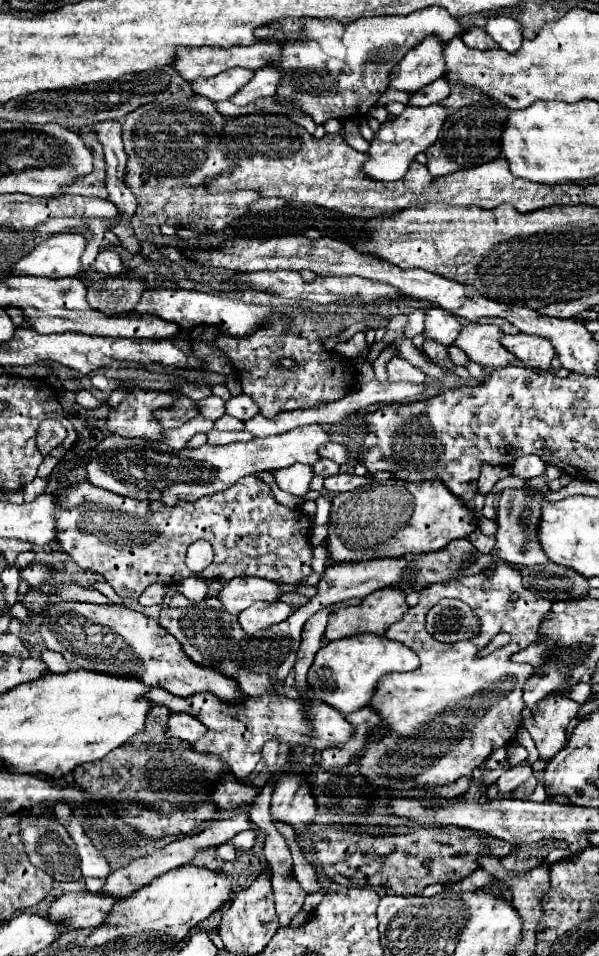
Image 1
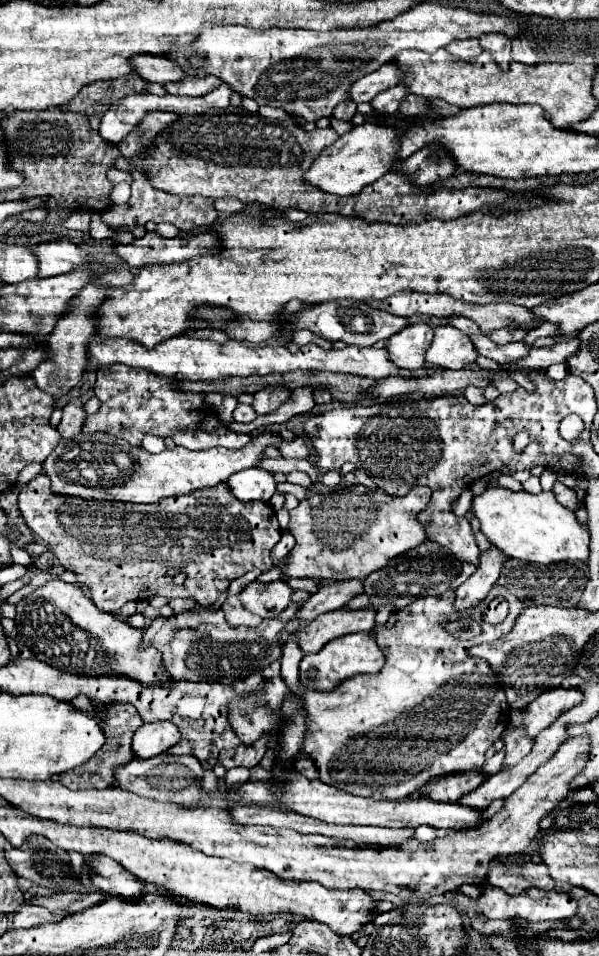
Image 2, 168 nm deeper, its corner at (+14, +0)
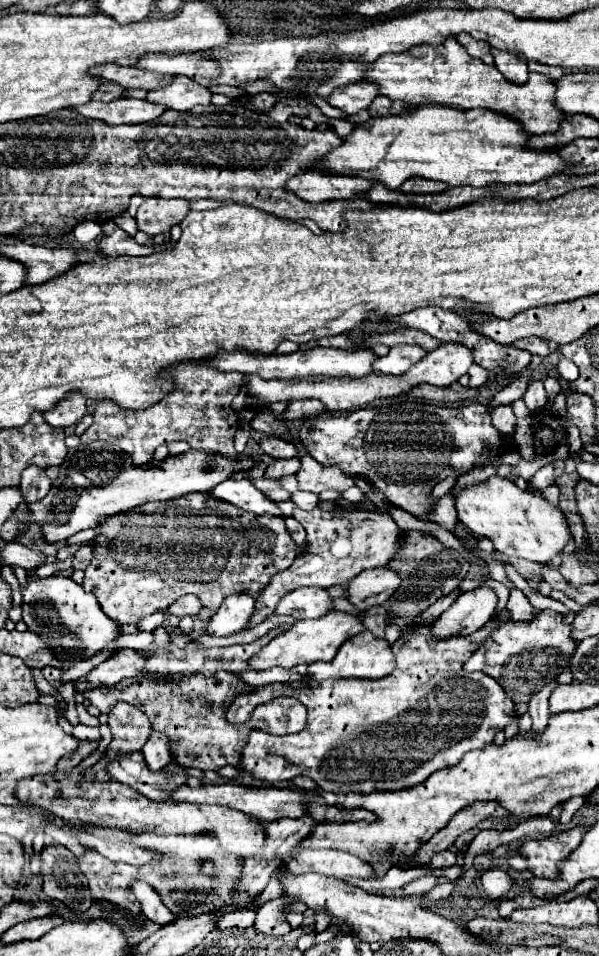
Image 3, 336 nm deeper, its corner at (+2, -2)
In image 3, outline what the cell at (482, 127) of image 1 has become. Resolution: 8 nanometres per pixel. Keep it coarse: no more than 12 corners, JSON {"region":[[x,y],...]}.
{"region":[[412,177],[402,183],[406,193],[440,193],[448,185],[424,177]]}

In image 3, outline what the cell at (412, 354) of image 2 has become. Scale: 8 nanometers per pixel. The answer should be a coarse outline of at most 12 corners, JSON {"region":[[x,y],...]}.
{"region":[[394,345],[378,357],[374,371],[402,375],[426,351],[418,345]]}

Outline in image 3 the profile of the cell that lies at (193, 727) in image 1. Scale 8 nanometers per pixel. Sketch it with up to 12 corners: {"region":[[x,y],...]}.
{"region":[[152,731],[142,747],[146,765],[158,771],[172,761],[172,741]]}

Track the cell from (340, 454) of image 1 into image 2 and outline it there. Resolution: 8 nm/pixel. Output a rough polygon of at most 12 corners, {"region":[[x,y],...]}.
{"region":[[304,439],[282,441],[278,451],[282,457],[310,457]]}

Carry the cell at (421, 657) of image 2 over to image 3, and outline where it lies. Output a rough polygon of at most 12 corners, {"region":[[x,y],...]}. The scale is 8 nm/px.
{"region":[[404,627],[384,679],[270,683],[308,723],[252,729],[242,769],[344,797],[416,787],[516,719],[470,635]]}

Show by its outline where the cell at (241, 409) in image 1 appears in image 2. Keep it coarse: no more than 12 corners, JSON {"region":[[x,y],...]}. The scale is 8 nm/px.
{"region":[[238,403],[234,409],[236,423],[250,423],[256,411],[250,405]]}

